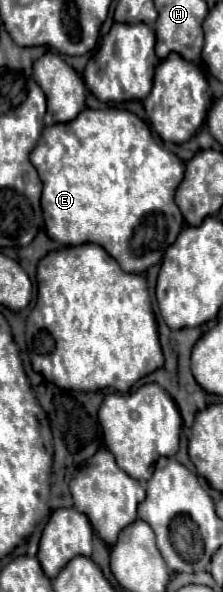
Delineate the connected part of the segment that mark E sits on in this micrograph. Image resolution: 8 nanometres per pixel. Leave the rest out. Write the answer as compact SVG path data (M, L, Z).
M84 109L74 121L70 123L58 123L58 125L50 125L42 131L34 151L30 153L30 161L36 167L44 189L42 189L42 211L44 211L44 223L46 223L46 231L48 237L64 243L64 245L82 245L82 243L96 243L102 245L120 265L122 269L126 269L128 273L144 273L148 267L152 267L154 263L158 263L164 255L164 251L168 249L168 245L172 245L180 233L180 229L184 227L184 219L180 209L174 203L174 191L180 185L182 177L184 177L184 163L174 155L159 141L157 141L150 133L150 127L134 113L126 111L126 109Z

